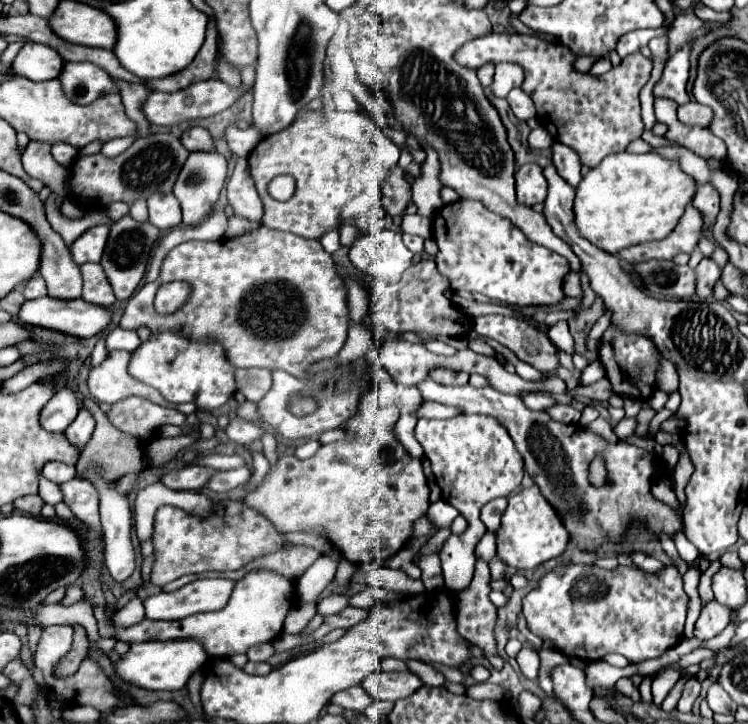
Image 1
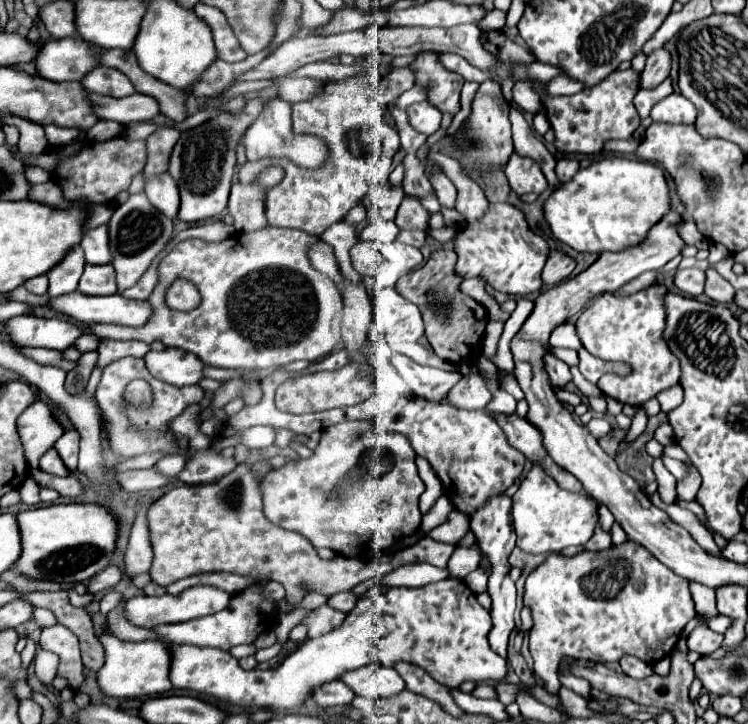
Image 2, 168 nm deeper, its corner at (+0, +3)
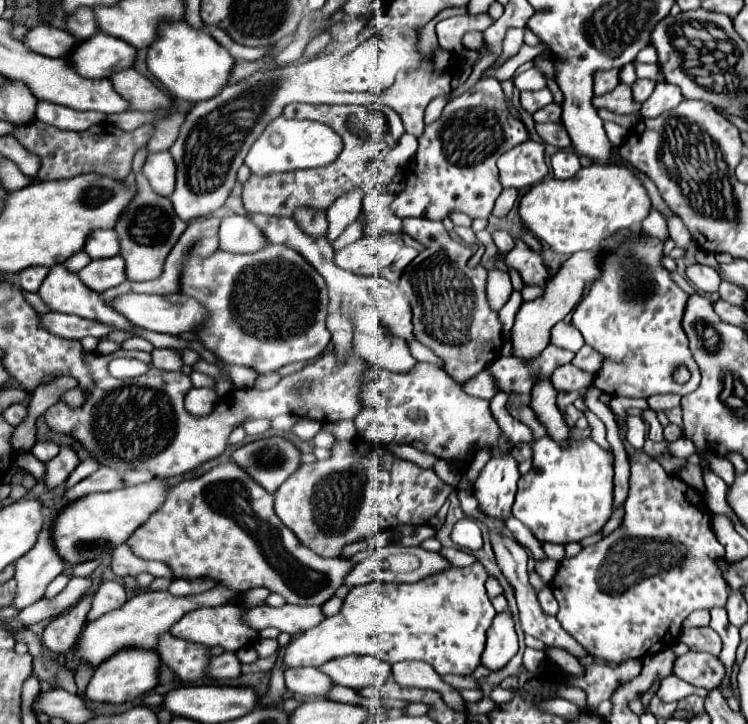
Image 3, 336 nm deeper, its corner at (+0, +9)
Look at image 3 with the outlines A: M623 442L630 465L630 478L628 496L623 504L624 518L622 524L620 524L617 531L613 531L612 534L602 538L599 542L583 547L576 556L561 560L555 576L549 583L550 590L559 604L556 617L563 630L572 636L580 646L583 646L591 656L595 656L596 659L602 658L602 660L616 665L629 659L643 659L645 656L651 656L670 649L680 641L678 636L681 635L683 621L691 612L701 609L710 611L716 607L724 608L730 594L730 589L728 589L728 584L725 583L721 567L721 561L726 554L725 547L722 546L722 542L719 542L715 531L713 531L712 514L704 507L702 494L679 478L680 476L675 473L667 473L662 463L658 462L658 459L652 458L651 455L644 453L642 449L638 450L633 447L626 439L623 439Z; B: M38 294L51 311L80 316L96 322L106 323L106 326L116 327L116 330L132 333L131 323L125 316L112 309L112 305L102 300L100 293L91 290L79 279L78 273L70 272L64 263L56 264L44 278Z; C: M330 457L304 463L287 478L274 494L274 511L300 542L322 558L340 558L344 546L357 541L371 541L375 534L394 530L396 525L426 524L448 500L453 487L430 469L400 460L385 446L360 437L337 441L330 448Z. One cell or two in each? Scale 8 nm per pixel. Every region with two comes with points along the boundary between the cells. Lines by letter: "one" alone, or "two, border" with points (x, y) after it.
A: one
B: one
C: one

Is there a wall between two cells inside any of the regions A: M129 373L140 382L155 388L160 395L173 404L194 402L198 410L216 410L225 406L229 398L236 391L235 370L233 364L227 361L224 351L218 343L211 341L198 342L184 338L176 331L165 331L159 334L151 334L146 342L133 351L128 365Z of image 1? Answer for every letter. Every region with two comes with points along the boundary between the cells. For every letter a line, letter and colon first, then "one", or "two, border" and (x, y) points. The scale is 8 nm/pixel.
A: one

